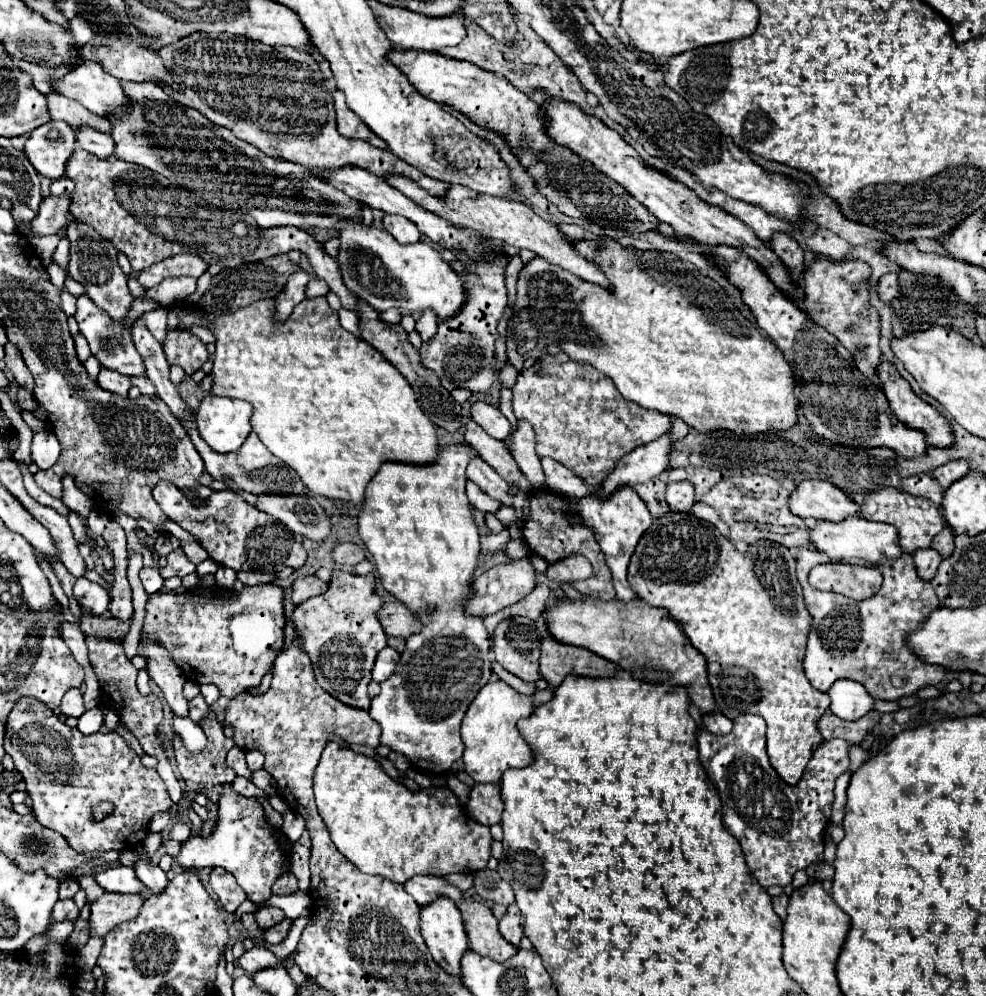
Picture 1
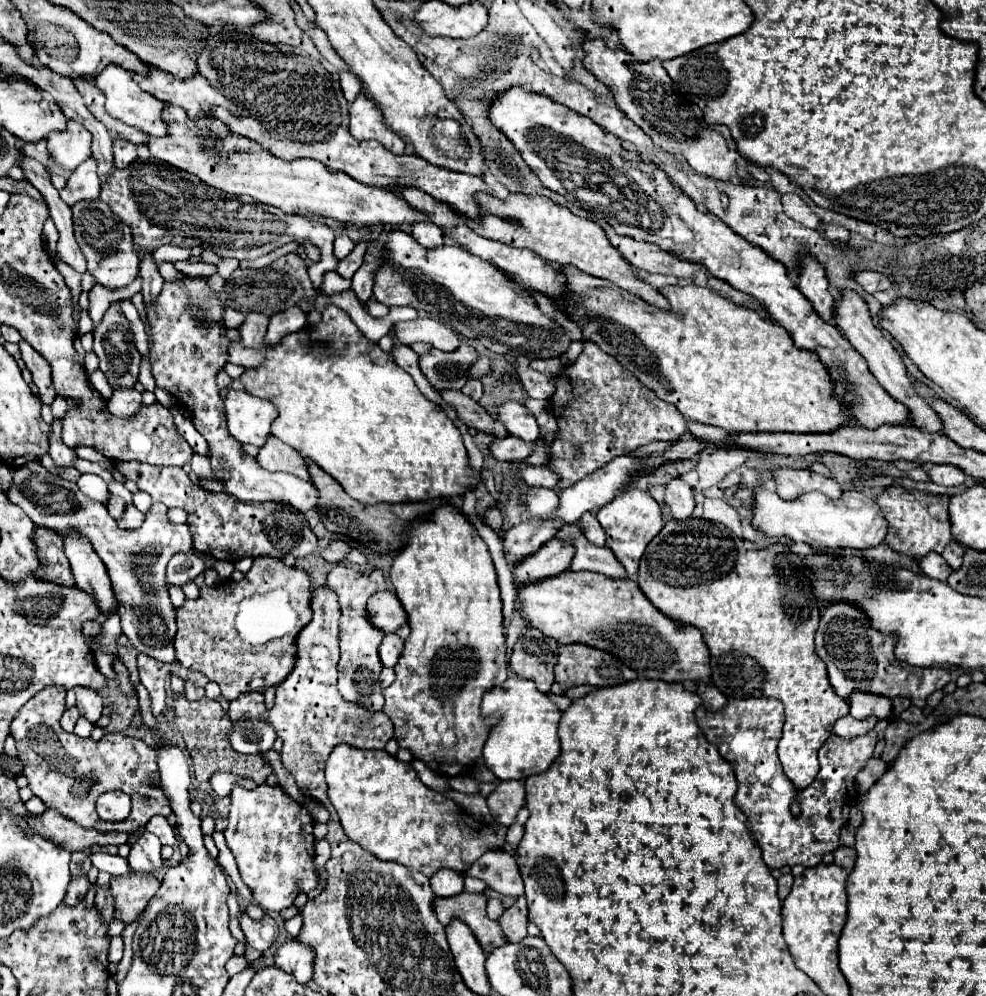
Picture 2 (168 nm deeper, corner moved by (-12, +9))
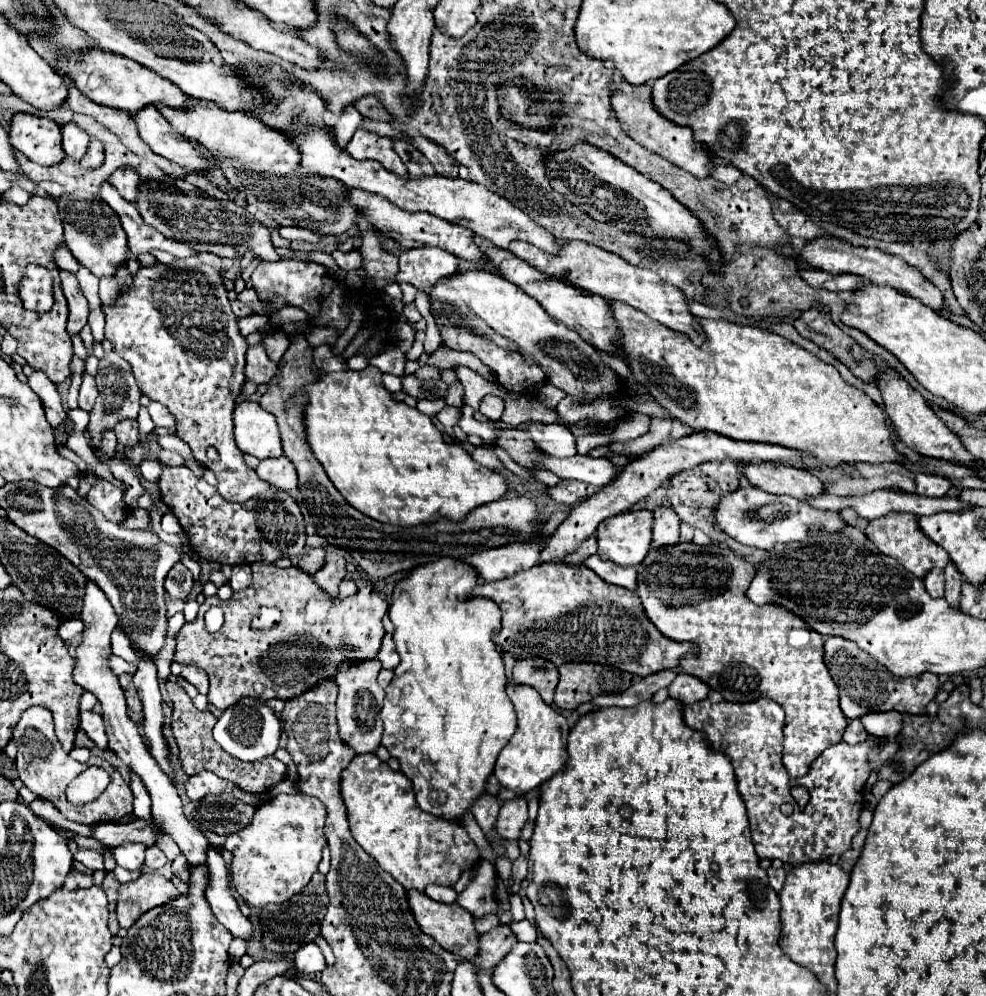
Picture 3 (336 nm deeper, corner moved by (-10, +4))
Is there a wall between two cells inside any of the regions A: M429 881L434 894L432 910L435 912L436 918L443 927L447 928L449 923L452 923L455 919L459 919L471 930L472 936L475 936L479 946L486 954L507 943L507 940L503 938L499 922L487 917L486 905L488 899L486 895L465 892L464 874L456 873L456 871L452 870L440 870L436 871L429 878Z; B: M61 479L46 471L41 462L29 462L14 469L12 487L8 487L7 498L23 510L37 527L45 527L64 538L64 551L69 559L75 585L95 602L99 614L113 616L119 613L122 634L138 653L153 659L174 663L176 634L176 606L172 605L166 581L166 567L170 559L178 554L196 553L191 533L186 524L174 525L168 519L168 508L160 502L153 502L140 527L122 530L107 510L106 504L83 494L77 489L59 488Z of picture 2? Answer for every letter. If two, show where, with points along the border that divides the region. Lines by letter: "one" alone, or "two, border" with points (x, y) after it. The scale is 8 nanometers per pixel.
A: two, border (463, 889), (452, 896), (434, 896)
B: two, border (63, 537), (76, 531), (93, 548), (106, 570), (118, 611)

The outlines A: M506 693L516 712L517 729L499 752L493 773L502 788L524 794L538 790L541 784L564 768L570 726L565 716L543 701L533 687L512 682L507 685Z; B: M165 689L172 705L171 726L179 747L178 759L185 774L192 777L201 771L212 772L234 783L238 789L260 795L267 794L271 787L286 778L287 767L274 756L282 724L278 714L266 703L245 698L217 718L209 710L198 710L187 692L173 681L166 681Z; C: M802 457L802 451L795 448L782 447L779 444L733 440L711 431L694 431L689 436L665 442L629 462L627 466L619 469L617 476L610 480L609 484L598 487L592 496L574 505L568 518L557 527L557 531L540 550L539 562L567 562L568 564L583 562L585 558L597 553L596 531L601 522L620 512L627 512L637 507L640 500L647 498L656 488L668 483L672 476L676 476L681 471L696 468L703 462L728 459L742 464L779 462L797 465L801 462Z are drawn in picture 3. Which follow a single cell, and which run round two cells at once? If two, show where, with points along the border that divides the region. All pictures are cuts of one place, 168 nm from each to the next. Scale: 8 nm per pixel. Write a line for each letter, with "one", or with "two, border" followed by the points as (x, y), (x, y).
A: one
B: two, border (218, 718), (211, 735), (231, 755), (245, 761), (273, 755)
C: two, border (595, 535), (592, 534), (573, 551), (565, 559), (567, 561)

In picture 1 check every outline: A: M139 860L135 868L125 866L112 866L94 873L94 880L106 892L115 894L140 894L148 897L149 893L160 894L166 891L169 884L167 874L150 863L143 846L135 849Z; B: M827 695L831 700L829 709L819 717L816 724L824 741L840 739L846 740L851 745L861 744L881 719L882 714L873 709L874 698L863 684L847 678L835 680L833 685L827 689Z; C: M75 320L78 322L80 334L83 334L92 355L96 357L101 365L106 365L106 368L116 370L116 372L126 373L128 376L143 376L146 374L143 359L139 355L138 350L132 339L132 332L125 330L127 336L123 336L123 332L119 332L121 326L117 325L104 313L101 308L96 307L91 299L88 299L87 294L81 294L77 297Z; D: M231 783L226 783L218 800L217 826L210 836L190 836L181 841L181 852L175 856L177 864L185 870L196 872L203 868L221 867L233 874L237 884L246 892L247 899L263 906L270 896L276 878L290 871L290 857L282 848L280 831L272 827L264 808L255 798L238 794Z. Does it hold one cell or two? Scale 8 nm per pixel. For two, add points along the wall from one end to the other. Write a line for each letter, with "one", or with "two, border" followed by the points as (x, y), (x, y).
A: two, border (134, 868), (134, 873), (150, 892)
B: two, border (829, 708), (840, 718), (848, 720), (861, 717), (872, 709)
C: one
D: one

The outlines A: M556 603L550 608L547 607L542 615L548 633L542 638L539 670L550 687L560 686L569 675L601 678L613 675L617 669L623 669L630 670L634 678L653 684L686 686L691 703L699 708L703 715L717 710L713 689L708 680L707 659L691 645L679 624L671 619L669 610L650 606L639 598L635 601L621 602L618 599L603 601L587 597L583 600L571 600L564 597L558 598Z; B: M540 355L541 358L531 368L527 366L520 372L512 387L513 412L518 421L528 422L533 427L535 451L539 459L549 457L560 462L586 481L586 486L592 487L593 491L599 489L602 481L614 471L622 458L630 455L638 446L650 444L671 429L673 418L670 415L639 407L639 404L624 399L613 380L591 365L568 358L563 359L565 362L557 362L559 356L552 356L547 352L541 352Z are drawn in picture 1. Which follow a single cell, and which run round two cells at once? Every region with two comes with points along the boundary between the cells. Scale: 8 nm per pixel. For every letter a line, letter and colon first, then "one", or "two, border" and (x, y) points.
A: two, border (548, 633), (550, 632), (557, 639), (570, 645), (585, 647), (609, 659), (618, 668)
B: one

